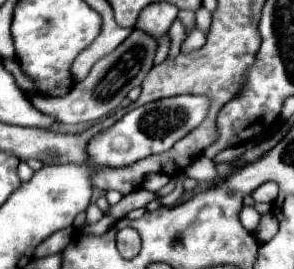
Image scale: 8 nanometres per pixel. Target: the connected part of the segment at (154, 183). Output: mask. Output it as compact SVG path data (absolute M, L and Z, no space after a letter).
M150 174L146 180L144 180L144 188L150 190L150 192L156 192L160 190L162 186L165 186L170 182L170 176L164 176L164 174Z

